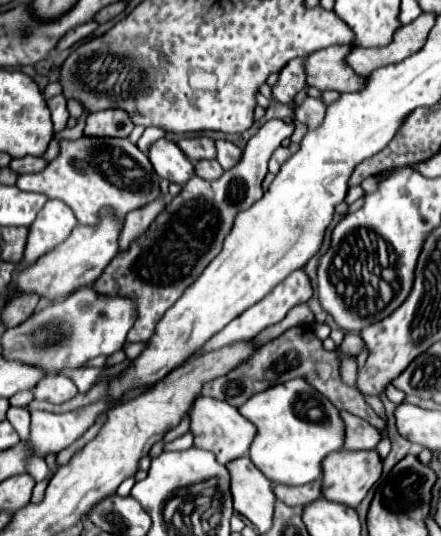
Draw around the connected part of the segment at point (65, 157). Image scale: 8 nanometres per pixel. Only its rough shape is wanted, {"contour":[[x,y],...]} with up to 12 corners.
{"contour":[[127,137],[61,139],[21,191],[65,201],[95,225],[161,193],[147,155]]}

